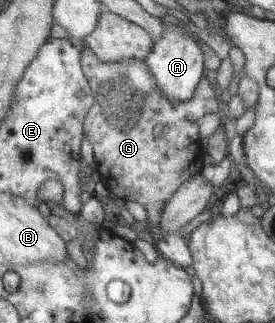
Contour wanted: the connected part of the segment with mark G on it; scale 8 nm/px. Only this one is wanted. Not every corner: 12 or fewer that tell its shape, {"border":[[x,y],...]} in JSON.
{"border":[[83,47],[95,177],[145,207],[204,168],[210,75],[164,97],[141,60]]}

